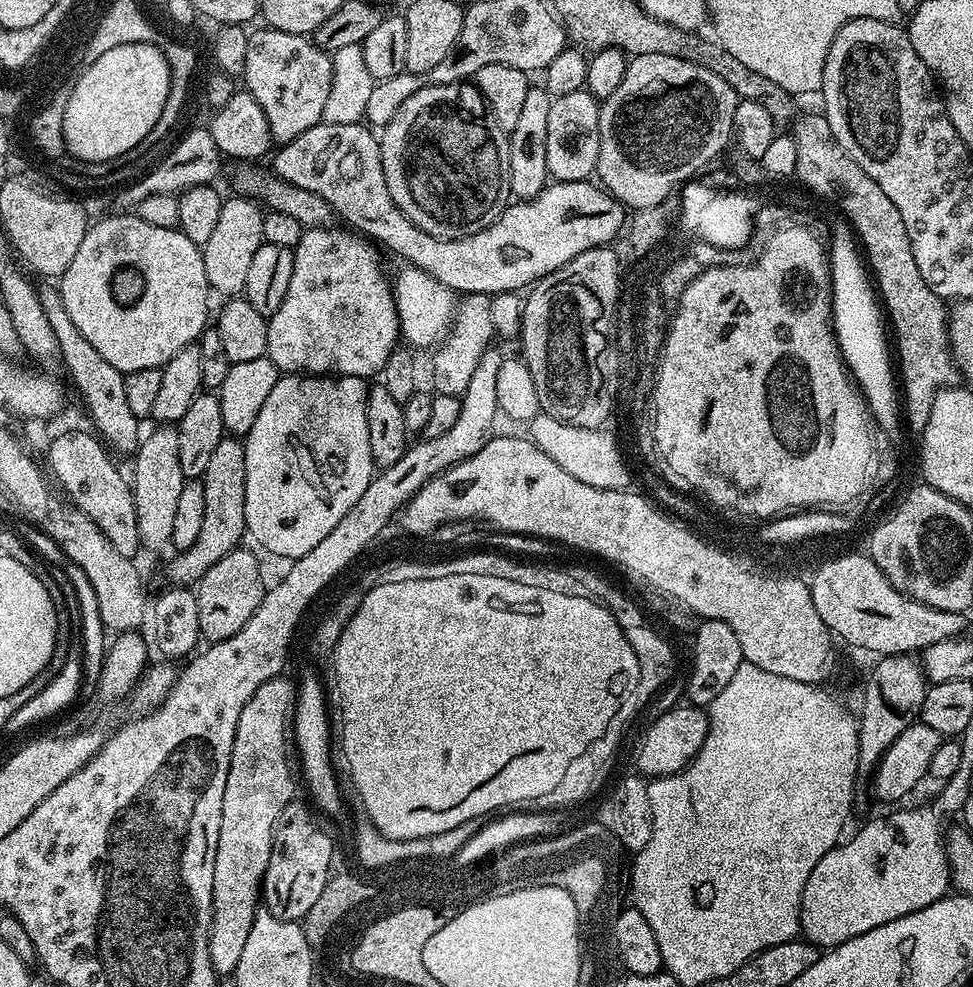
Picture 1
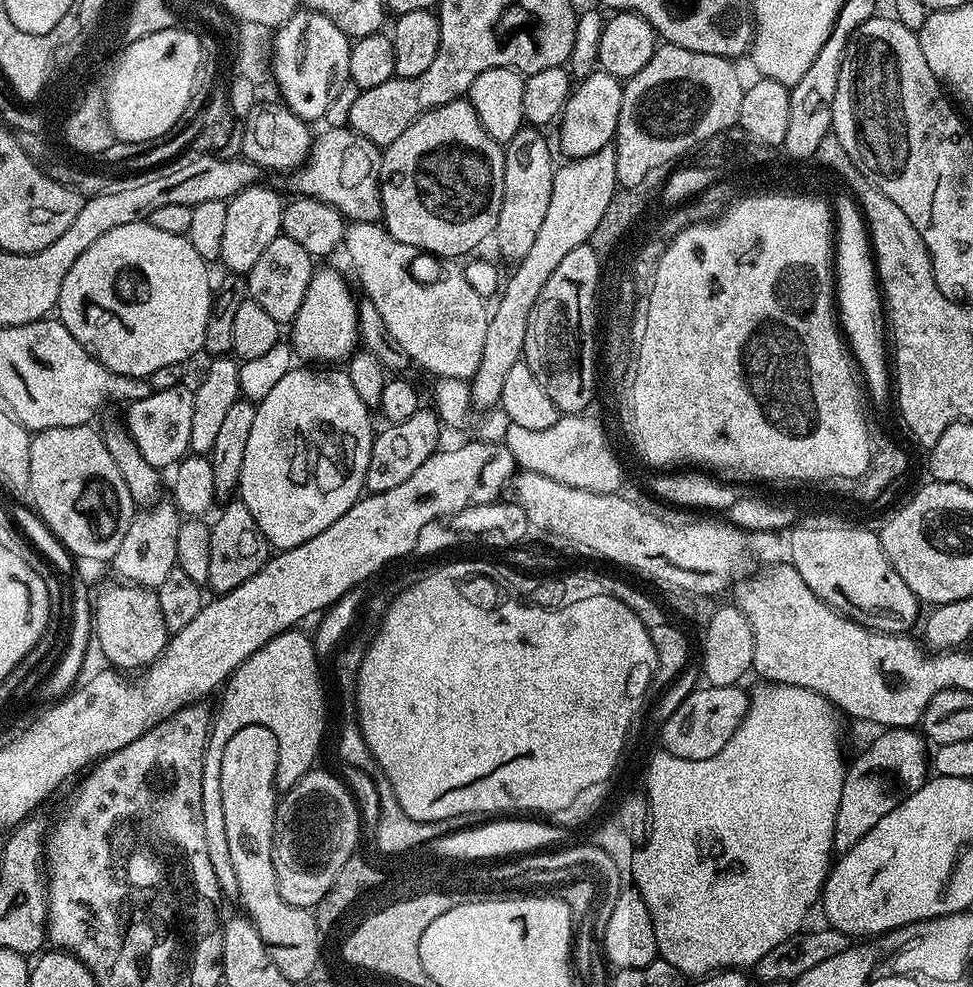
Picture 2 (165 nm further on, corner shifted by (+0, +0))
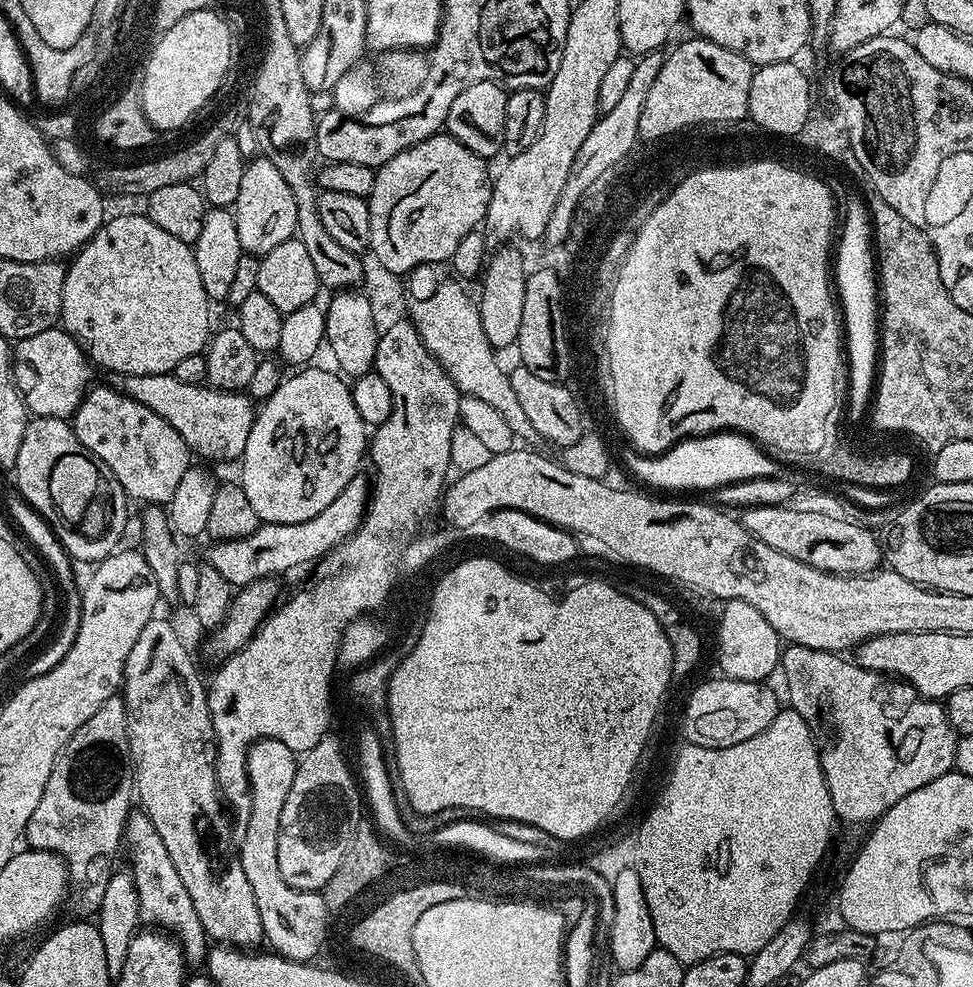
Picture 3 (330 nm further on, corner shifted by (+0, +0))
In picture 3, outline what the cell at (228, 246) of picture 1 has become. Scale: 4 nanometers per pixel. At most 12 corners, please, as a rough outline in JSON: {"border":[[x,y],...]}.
{"border":[[274,162],[245,163],[234,215],[257,258],[296,236],[298,206]]}

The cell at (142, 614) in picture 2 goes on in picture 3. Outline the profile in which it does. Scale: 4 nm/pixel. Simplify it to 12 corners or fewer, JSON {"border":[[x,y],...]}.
{"border":[[153,619],[124,666],[134,796],[209,941],[265,943],[208,689]]}

